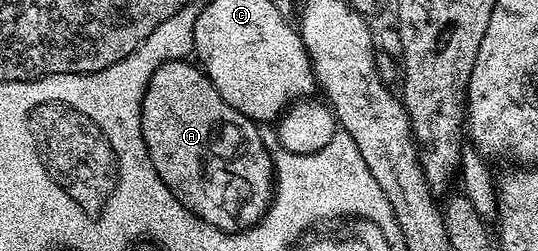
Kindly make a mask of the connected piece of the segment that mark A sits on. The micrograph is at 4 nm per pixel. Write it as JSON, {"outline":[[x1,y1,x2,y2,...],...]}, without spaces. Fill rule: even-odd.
{"outline":[[190,60,167,61,151,76,151,81,147,84,147,90,143,96,143,106,141,107,141,131,145,139,145,147,147,148,149,159,153,163,159,178,170,187,171,192,175,194,177,200,190,213,197,215,205,223,209,223,213,227,224,231,252,229,263,220,263,216,273,205,273,198,275,196,274,164,271,162,269,151,266,150,258,135,258,129,259,125,256,122,250,121,245,115,241,115,241,111,237,111,229,103,225,103,225,99,221,99,221,95,216,91,211,80,207,78,206,73,203,72,198,64,192,63]]}

